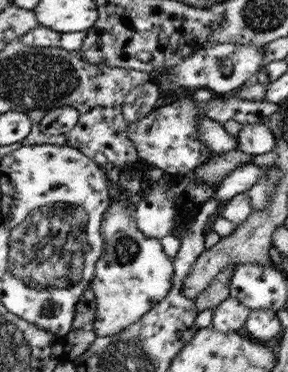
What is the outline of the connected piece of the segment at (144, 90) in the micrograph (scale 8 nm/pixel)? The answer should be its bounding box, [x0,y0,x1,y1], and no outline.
[123,81,162,122]

